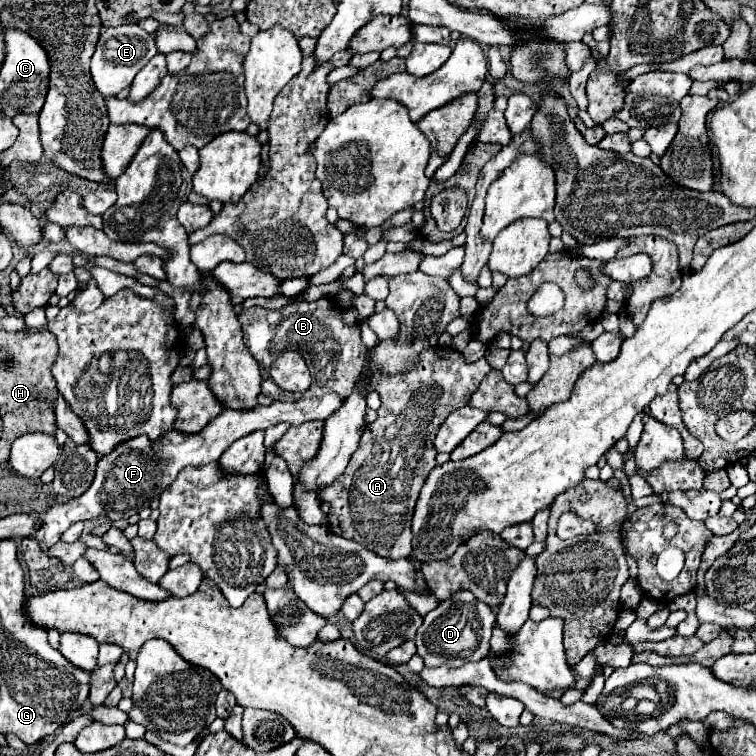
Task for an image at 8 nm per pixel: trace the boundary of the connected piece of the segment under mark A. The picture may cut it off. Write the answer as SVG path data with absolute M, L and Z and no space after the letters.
M449 347L429 349L421 353L421 361L415 369L409 369L401 375L375 375L371 381L371 389L379 393L381 407L377 411L377 421L369 423L361 435L359 449L351 455L347 469L337 477L331 485L323 485L319 489L319 497L331 503L331 511L327 515L329 529L337 535L351 537L369 551L375 551L389 559L409 557L411 555L411 517L419 497L419 489L427 479L427 473L437 465L435 463L435 433L443 419L463 405L467 405L471 393L477 389L481 379L491 371L485 357L475 363L463 361L463 355Z

